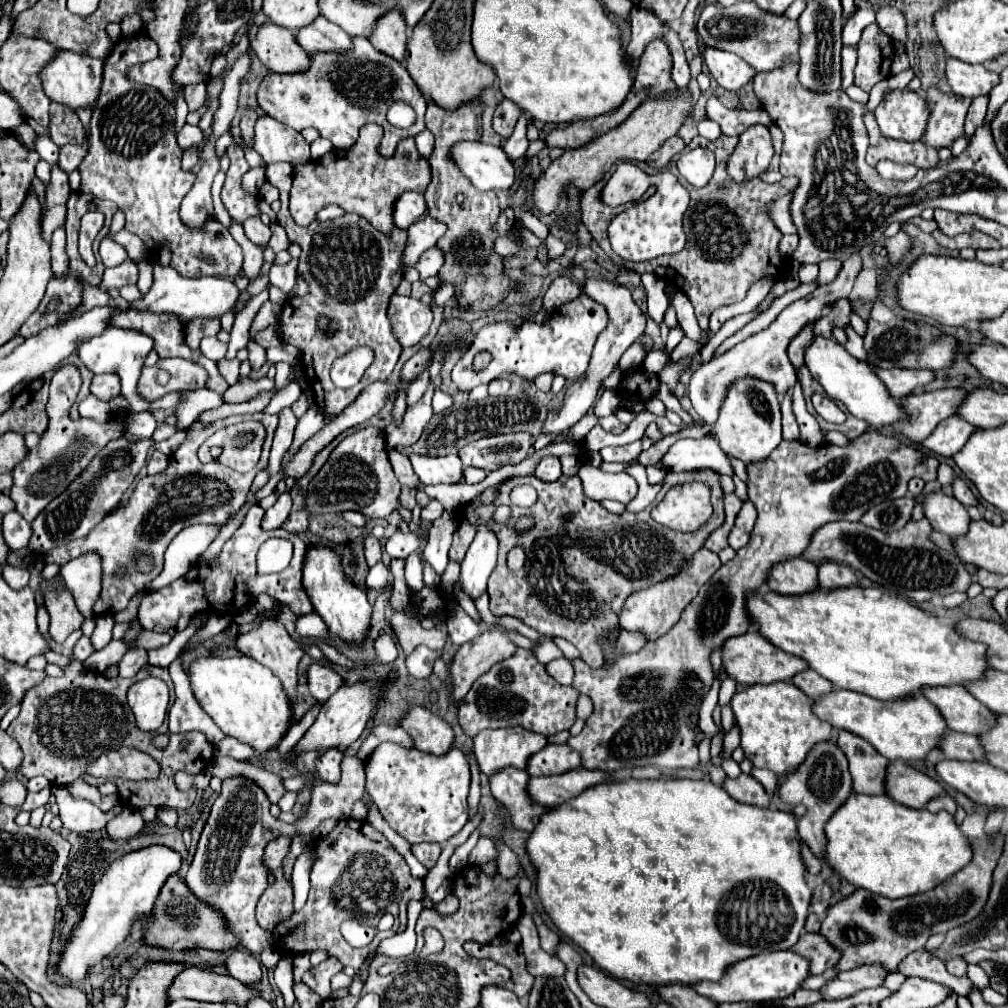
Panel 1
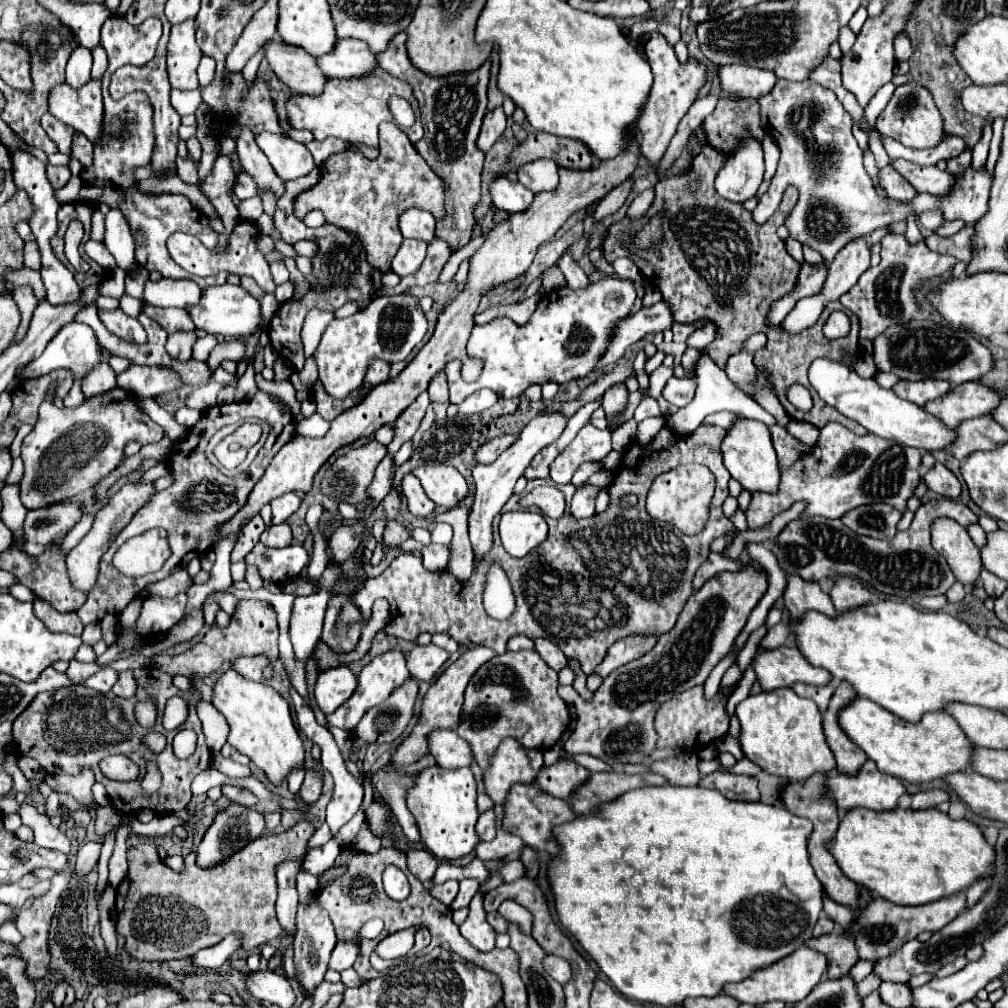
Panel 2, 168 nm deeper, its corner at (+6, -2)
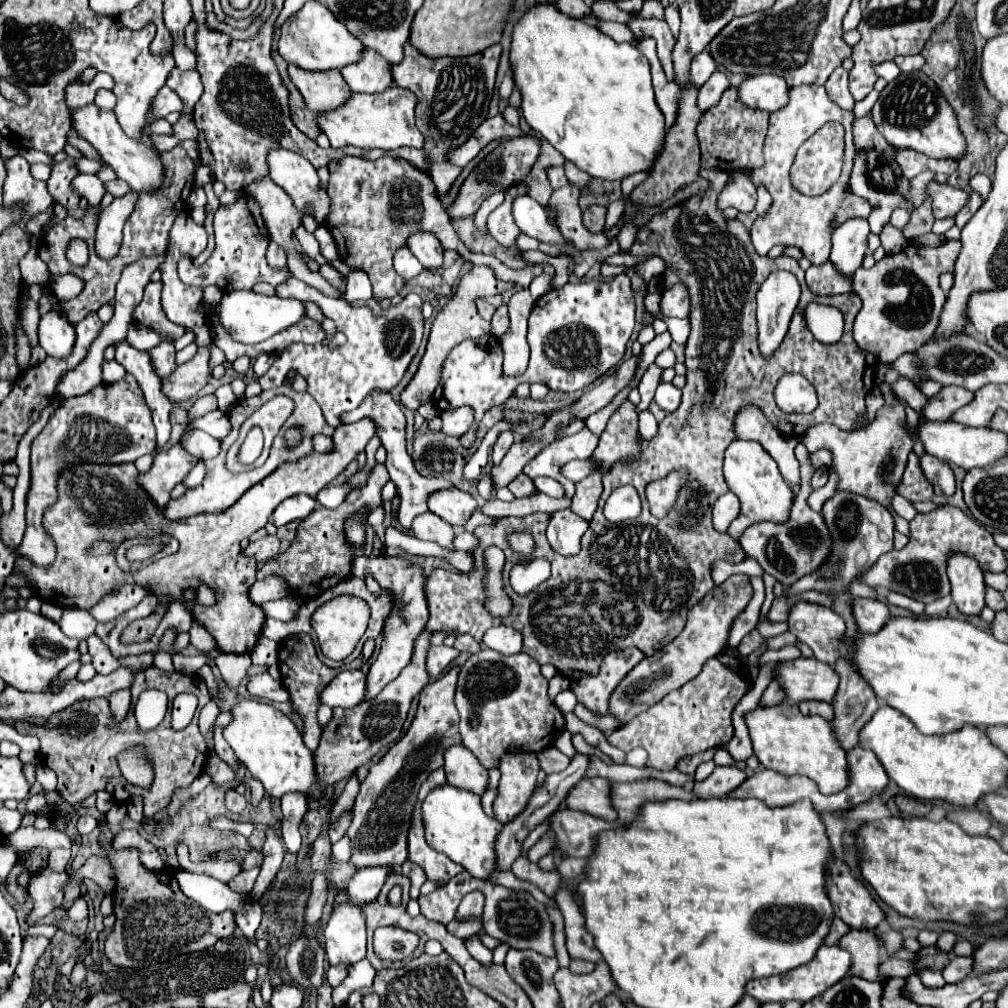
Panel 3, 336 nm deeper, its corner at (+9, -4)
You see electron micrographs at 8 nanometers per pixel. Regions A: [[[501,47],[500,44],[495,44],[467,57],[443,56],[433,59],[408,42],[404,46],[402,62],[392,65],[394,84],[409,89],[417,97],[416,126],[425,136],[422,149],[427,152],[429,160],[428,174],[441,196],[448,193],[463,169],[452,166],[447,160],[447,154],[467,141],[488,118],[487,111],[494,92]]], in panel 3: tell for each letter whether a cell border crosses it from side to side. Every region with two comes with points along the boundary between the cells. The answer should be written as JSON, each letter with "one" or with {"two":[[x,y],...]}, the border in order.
{"A":"one"}

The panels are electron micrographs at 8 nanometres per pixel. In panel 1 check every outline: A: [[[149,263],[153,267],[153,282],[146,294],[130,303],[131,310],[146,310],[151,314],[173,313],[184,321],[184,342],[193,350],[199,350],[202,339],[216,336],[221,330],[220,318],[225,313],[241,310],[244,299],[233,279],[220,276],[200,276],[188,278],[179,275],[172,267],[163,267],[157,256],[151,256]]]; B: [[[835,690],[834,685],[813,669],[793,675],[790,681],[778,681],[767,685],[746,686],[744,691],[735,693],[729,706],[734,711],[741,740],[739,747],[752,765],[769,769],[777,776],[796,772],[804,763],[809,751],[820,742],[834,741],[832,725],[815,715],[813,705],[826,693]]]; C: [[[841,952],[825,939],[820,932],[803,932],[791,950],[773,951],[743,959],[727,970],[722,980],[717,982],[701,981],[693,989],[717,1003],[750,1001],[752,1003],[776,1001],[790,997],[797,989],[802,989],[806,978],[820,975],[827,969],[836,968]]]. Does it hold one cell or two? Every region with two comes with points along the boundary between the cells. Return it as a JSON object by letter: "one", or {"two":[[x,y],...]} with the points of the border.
{"A":{"two":[[219,319],[195,318],[184,321]]},"B":{"two":[[790,680],[802,691],[814,700]]},"C":{"two":[[790,950],[798,952],[807,960],[811,974]]}}

